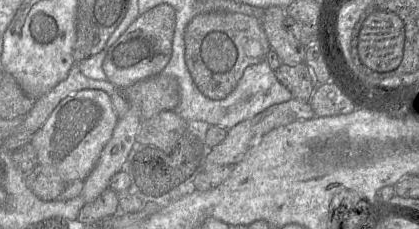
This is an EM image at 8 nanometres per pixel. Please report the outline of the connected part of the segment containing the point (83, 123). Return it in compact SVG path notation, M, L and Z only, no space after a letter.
M86 89L69 95L34 133L30 143L37 152L38 164L49 168L66 184L84 181L111 139L118 118L110 96L102 90Z

